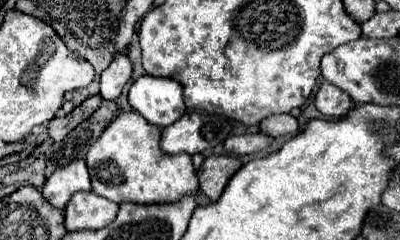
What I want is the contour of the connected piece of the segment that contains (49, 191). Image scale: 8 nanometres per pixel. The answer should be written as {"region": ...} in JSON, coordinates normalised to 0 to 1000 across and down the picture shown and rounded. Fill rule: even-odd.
{"region":[[[210,663],[180,671],[175,688],[140,704],[105,779],[105,804],[120,829],[120,846],[130,846],[145,871],[160,871],[175,821],[195,796],[230,796]]]}

